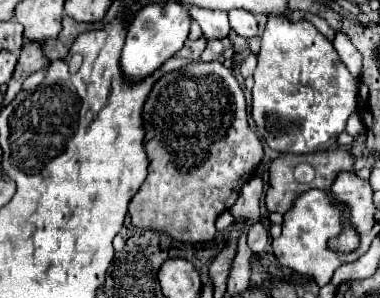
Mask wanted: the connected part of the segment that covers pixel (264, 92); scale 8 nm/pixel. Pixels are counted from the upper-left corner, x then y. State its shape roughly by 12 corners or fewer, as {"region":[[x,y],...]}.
{"region":[[267,18],[253,74],[257,136],[327,150],[357,78],[311,22]]}

